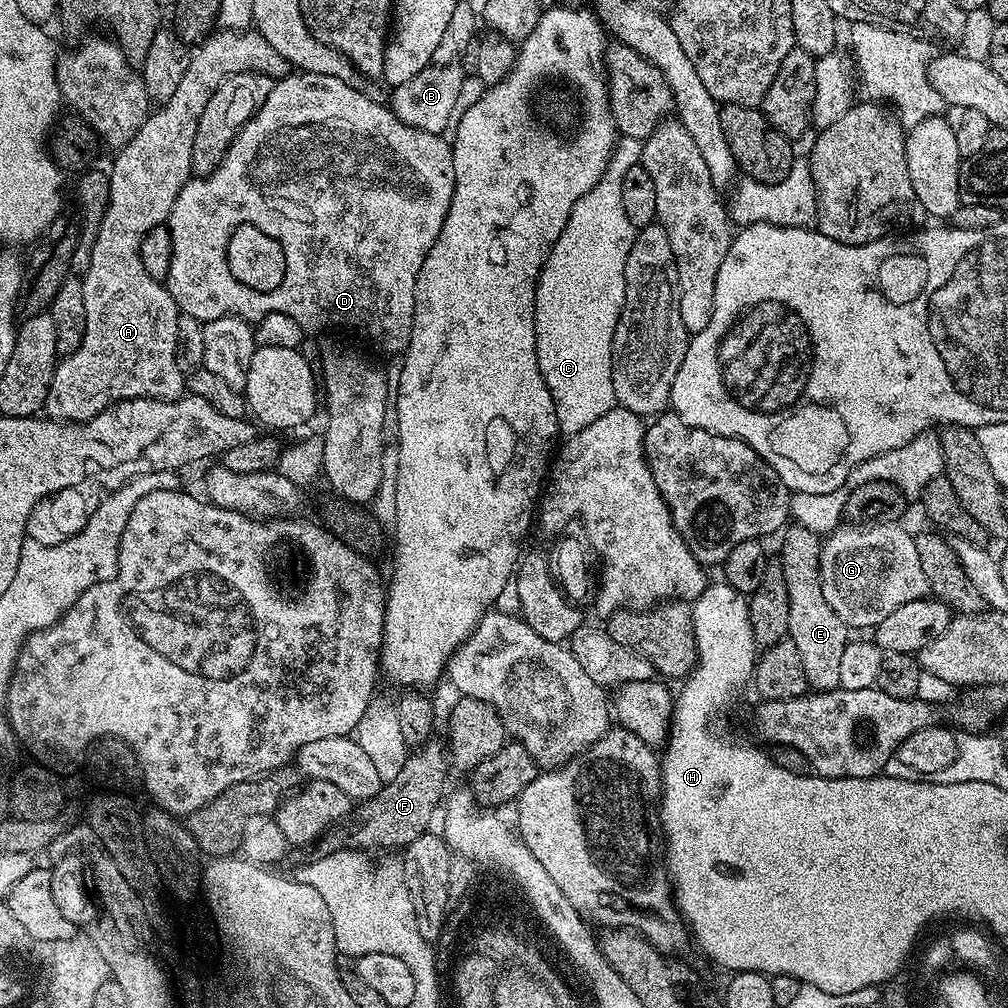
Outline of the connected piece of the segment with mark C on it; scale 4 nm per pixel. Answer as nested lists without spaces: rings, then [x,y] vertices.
[[[624,136],[612,149],[612,157],[608,159],[607,170],[602,174],[600,181],[574,206],[558,242],[554,242],[554,246],[548,252],[548,257],[542,266],[540,277],[536,283],[536,353],[538,354],[538,366],[550,394],[554,398],[554,410],[558,418],[558,426],[565,437],[578,434],[578,430],[586,430],[586,426],[590,426],[590,422],[597,421],[598,418],[602,418],[602,414],[606,414],[611,408],[617,407],[614,378],[612,377],[612,343],[614,342],[614,330],[618,326],[618,318],[626,298],[626,258],[630,254],[630,246],[636,240],[638,231],[630,222],[630,218],[626,218],[626,210],[622,207],[622,178],[627,168],[637,164],[641,147],[641,141],[632,136]]]

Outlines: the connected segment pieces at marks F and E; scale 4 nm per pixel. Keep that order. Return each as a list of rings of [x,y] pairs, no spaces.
[[[439,738],[427,740],[423,748],[409,755],[398,778],[387,781],[377,796],[372,796],[359,805],[360,820],[340,826],[345,828],[337,827],[335,830],[325,832],[316,841],[315,851],[321,856],[329,856],[345,850],[407,848],[410,842],[414,842],[414,838],[418,838],[433,827],[432,815],[435,814],[436,807],[438,812],[446,792],[444,779],[448,776],[448,768],[450,769],[450,757],[445,741]]]
[[[792,522],[783,529],[784,541],[780,544],[778,563],[784,572],[784,582],[789,595],[790,617],[788,638],[798,647],[808,685],[815,691],[835,691],[839,687],[838,673],[850,630],[826,602],[820,581],[821,537],[806,530],[806,526]]]

